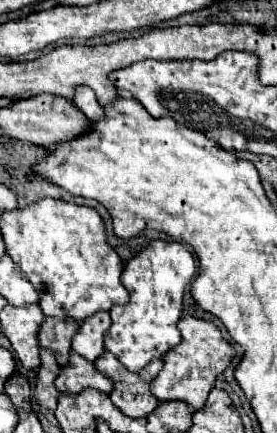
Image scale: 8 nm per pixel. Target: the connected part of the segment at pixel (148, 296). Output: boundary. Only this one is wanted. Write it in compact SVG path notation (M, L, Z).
M152 240L140 254L128 260L122 284L130 292L130 302L110 310L112 326L104 334L104 348L112 352L130 372L142 370L152 358L162 358L180 342L176 322L182 316L184 288L196 270L194 258L184 244Z

